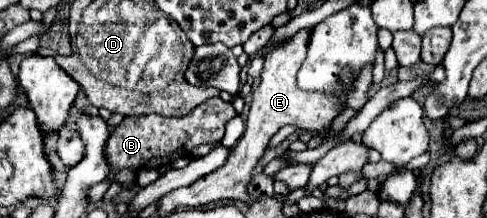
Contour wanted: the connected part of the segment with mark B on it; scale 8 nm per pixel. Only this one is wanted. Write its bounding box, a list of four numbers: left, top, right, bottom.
[106,97,236,167]

